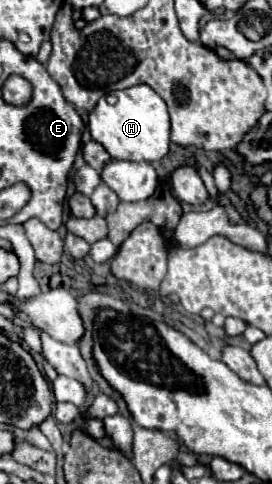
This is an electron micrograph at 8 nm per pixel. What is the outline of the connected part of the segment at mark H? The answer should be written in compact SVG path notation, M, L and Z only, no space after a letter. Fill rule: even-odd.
M146 84L109 92L101 97L88 116L88 130L92 140L102 144L114 160L154 162L162 160L168 154L168 144L170 144L168 108L164 100L160 100L160 96ZM107 95L114 96L116 104L108 104Z

